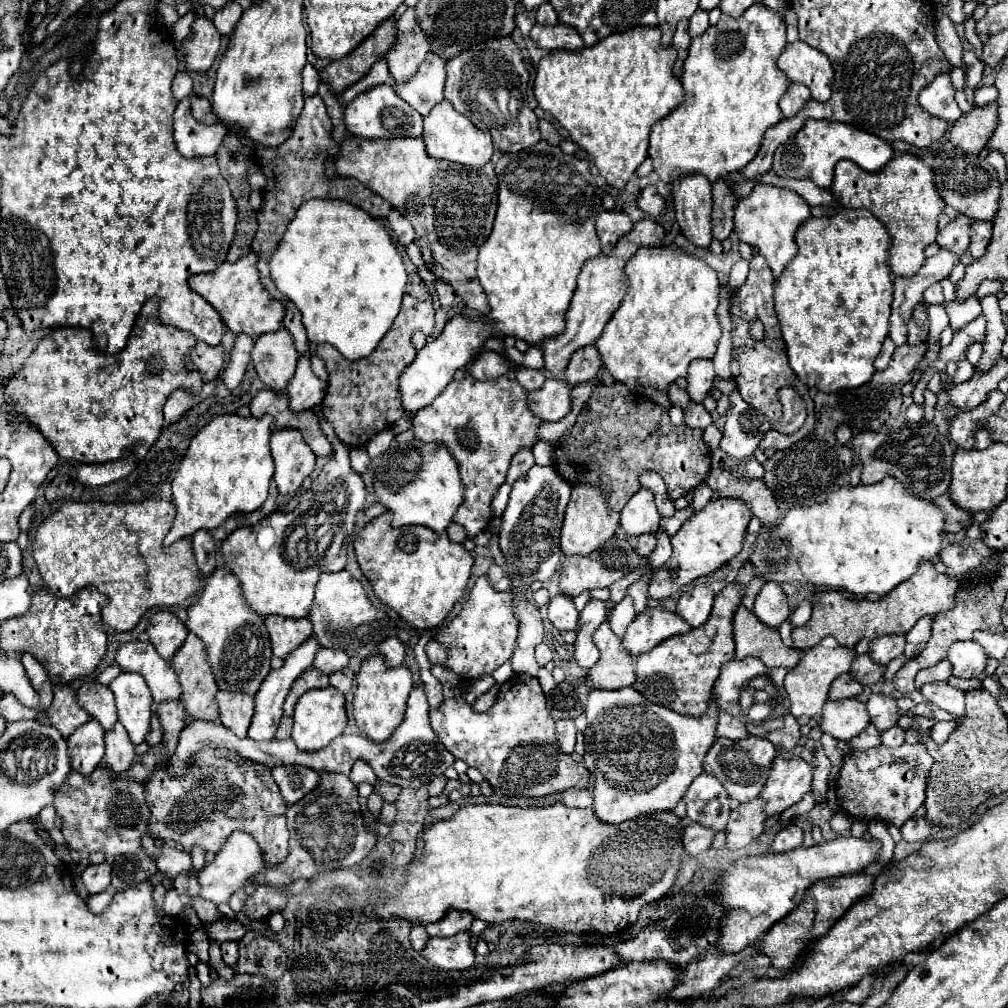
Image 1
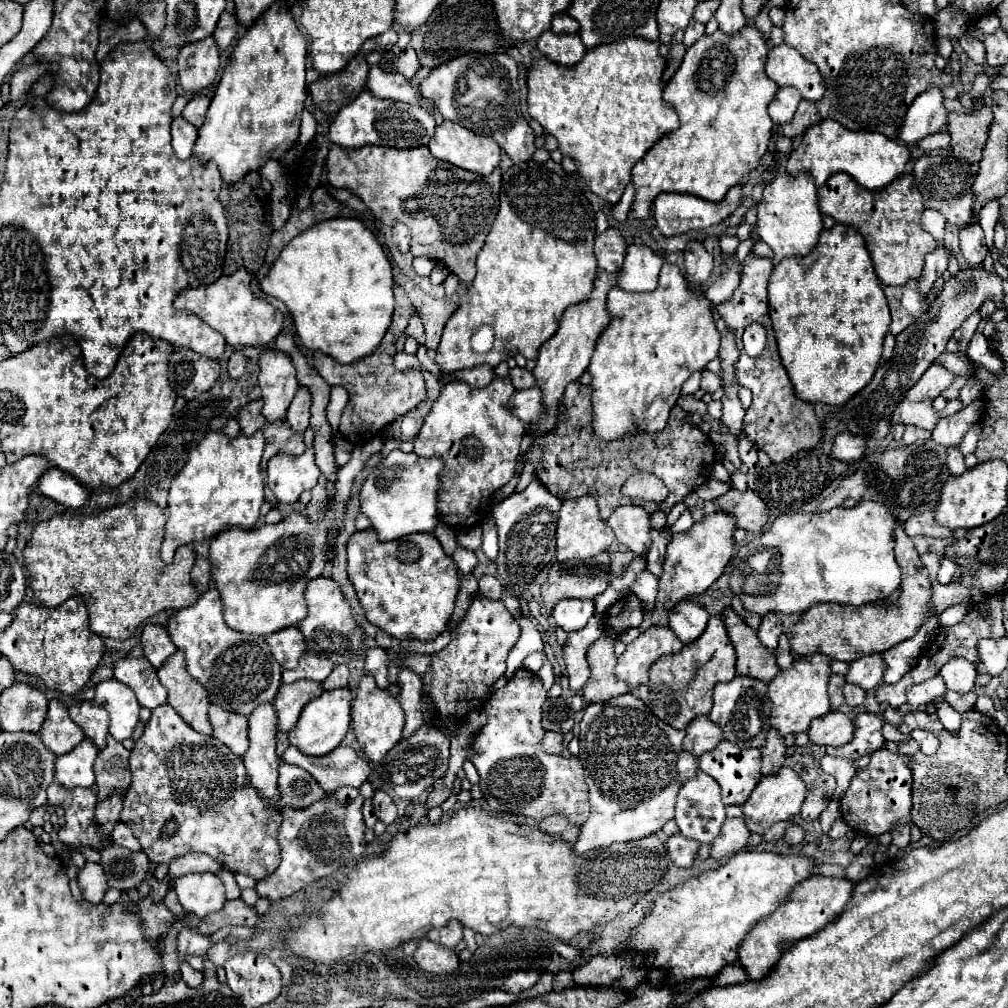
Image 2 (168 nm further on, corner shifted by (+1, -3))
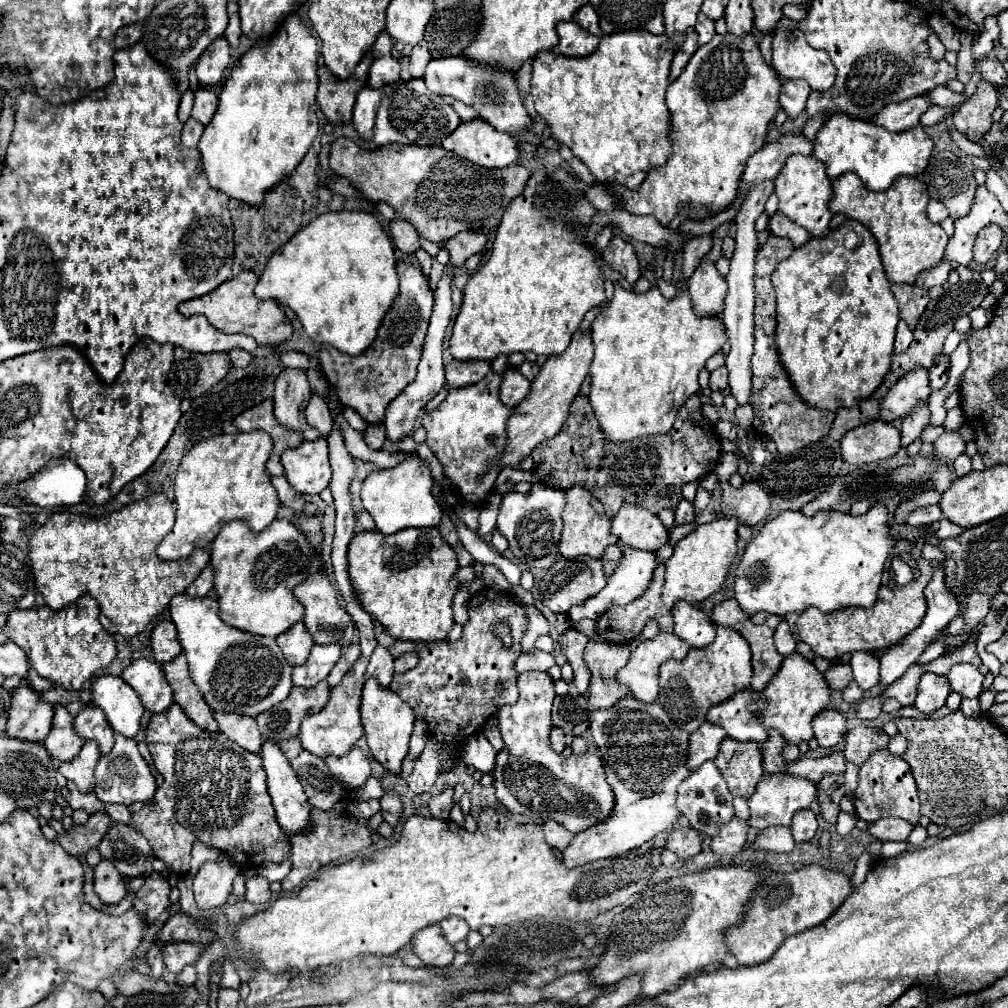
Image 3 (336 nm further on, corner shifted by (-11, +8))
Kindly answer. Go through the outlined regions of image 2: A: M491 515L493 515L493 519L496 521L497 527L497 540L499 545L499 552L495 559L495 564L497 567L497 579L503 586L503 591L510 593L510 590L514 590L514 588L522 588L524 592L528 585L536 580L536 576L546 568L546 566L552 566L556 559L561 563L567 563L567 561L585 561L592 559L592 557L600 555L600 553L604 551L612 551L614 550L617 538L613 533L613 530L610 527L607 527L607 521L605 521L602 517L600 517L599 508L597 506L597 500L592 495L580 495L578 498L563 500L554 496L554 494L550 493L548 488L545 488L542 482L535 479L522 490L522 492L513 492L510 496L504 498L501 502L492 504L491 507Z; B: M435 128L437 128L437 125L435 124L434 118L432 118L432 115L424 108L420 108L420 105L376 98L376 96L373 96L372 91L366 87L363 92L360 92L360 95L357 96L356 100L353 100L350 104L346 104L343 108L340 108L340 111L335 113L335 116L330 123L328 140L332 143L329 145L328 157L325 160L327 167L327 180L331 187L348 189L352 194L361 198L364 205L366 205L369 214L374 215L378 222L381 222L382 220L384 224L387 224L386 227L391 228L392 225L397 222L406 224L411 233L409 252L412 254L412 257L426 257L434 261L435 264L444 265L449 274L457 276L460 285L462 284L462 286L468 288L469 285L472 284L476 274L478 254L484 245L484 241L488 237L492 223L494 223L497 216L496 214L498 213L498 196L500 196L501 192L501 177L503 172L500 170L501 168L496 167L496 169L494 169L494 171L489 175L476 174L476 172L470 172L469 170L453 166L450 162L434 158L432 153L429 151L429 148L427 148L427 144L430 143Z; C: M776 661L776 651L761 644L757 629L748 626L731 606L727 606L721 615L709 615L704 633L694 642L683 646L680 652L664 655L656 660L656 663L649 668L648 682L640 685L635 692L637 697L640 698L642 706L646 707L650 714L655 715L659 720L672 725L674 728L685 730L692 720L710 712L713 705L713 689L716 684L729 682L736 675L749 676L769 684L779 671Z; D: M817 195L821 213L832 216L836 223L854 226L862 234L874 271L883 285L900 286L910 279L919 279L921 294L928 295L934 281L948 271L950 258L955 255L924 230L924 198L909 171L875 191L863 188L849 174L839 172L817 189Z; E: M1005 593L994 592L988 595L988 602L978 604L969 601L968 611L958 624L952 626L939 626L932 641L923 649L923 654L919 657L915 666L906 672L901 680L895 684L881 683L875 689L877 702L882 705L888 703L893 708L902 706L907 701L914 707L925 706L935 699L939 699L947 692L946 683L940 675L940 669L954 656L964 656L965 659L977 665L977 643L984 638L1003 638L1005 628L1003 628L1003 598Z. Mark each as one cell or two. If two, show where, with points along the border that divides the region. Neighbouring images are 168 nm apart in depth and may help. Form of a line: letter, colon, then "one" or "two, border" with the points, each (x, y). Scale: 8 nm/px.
A: two, border (563, 501), (557, 513), (555, 529), (555, 556), (557, 558)
B: two, border (332, 143), (352, 148), (371, 144), (401, 148), (426, 146)
C: two, border (721, 615), (726, 633), (734, 650), (734, 669), (737, 674)
D: two, border (939, 245), (924, 257), (923, 268), (918, 276), (919, 278)
E: two, border (938, 674), (935, 673), (924, 681), (915, 683), (906, 692), (907, 700)

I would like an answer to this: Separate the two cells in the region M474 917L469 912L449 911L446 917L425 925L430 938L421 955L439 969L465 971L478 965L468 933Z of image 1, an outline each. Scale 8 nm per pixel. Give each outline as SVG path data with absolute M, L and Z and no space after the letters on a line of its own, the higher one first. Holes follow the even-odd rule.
M452 910L441 921L425 925L425 929L430 937L454 937L457 933L468 931L473 920L474 917L469 912Z
M468 931L457 933L454 937L430 937L420 954L439 969L465 971L478 965L470 940Z

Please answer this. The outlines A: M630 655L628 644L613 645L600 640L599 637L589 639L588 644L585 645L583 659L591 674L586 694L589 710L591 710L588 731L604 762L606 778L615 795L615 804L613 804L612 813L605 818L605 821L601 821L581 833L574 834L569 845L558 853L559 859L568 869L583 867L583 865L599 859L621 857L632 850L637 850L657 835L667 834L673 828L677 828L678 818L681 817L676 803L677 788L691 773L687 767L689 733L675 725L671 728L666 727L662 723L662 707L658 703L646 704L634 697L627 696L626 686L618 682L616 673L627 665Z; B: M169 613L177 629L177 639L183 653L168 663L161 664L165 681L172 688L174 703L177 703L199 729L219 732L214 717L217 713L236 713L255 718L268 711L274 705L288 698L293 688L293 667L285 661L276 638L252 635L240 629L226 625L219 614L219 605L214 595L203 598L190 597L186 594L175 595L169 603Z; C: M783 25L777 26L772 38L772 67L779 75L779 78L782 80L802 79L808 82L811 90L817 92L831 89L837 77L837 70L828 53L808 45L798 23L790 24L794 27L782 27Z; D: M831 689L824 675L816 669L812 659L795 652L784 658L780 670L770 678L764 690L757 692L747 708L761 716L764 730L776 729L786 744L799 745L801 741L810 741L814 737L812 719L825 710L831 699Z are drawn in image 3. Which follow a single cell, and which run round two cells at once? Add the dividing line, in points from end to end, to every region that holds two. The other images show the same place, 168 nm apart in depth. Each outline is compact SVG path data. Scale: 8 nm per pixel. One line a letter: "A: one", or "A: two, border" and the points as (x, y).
A: two, border (626, 696), (608, 708), (591, 710)
B: two, border (183, 651), (187, 661), (188, 676), (214, 714)
C: one
D: one

